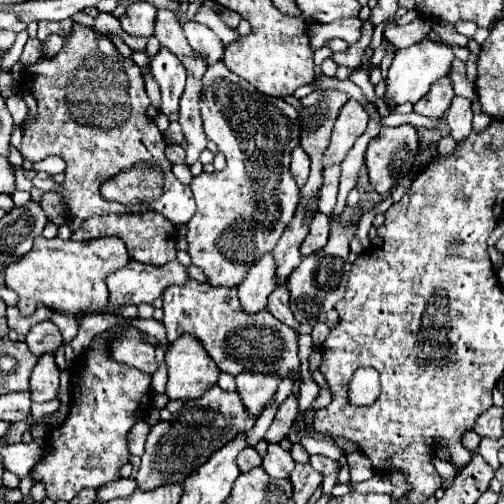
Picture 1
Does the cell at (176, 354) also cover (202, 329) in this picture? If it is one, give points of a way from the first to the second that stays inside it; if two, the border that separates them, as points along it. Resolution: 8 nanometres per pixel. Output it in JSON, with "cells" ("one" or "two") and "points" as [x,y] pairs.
{"cells":"two","points":[[169,343],[174,343],[184,334],[194,335],[202,343],[205,351],[207,351],[222,372]]}

